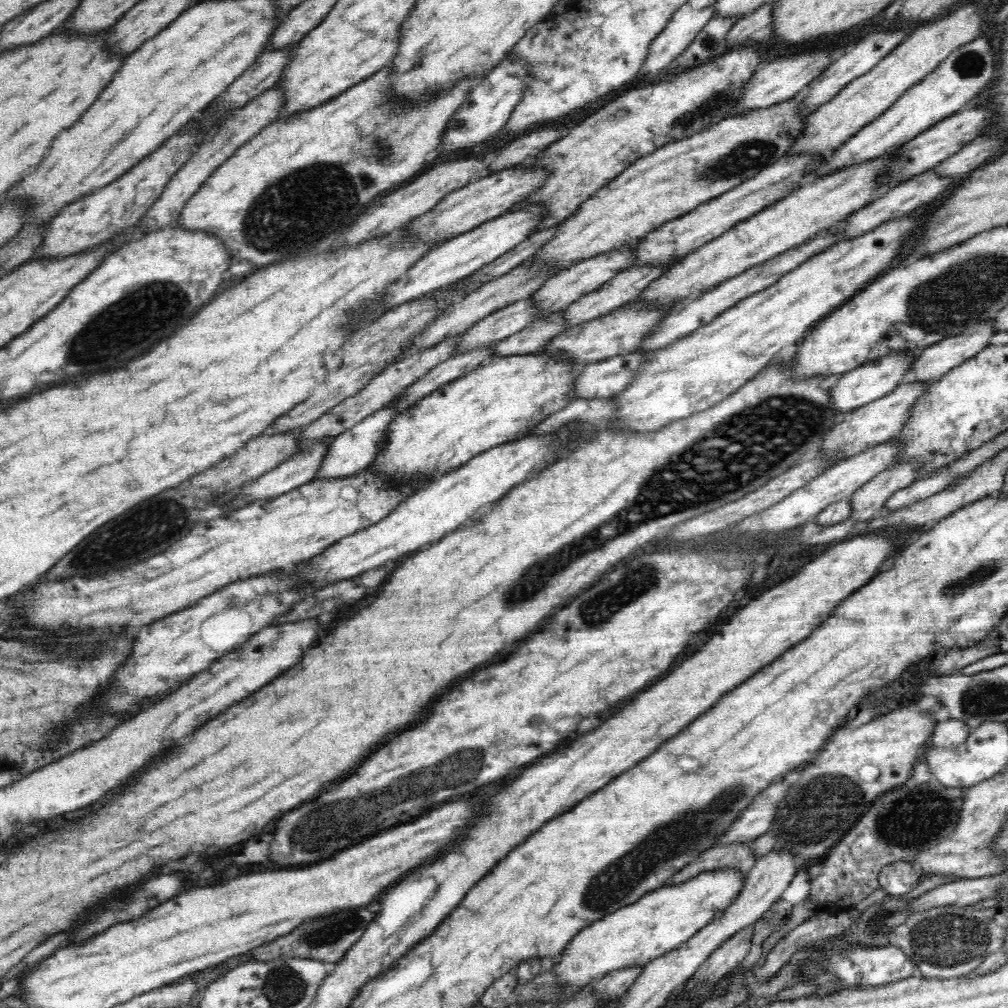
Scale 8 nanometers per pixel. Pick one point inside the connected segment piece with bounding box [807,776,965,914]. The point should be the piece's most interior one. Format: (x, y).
(912, 818)

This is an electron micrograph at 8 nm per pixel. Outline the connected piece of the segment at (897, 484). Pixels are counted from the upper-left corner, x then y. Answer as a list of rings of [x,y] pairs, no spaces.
[[[900,461],[876,474],[870,482],[860,486],[850,497],[852,510],[849,516],[857,522],[864,522],[877,515],[890,496],[918,479],[916,468],[918,465],[912,461]]]

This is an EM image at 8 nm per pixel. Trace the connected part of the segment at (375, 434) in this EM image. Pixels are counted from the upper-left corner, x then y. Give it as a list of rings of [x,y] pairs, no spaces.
[[[392,401],[376,410],[376,412],[364,417],[361,421],[358,421],[352,428],[346,429],[342,434],[336,435],[330,443],[328,452],[326,452],[326,456],[324,456],[321,462],[322,466],[320,466],[316,477],[340,478],[356,474],[368,468],[374,462],[378,450],[384,445],[390,422],[396,418],[401,410],[401,406],[396,407],[394,401]]]

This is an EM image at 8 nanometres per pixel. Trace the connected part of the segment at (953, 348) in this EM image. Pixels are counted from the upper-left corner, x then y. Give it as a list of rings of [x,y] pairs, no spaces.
[[[990,319],[986,322],[975,323],[966,327],[961,334],[952,335],[951,337],[944,338],[944,340],[940,340],[940,342],[931,344],[928,348],[917,353],[912,368],[910,368],[911,372],[908,372],[902,378],[900,383],[920,381],[920,383],[932,384],[938,382],[949,370],[960,366],[960,364],[970,360],[981,350],[984,350],[989,345],[990,338],[995,334],[997,334],[997,330],[994,329],[994,319]]]

